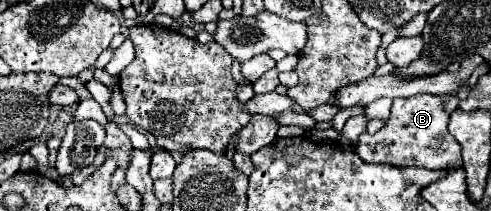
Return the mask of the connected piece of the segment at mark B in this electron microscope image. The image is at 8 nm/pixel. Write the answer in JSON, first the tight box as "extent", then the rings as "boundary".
{"extent":[356,92,462,168],"boundary":[[[456,92],[448,94],[418,94],[412,98],[396,98],[390,108],[390,120],[376,134],[364,132],[356,142],[356,154],[362,160],[374,164],[392,166],[418,166],[418,168],[456,168],[462,166],[460,144],[448,132],[446,100]]]}

